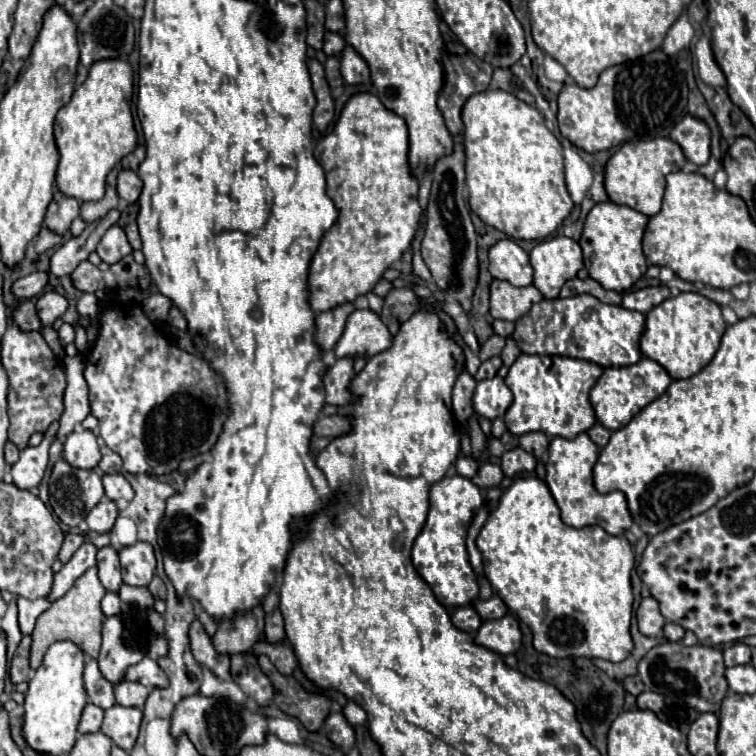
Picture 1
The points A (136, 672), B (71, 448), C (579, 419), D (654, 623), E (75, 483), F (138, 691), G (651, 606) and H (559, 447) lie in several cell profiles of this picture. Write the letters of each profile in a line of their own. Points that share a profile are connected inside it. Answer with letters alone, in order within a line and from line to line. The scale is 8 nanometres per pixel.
A
B
C
D G
E
F
H

